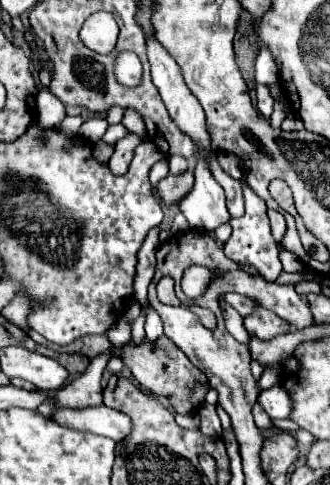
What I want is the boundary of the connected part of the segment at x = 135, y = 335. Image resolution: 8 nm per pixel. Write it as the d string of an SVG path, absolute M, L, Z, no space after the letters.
M146 310L133 322L132 324L132 337L130 342L141 344L145 338L144 325L146 321Z

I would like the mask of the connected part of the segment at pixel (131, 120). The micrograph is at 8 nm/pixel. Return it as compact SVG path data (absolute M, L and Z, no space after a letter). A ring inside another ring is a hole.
M124 112L124 118L122 118L122 124L128 132L132 134L138 134L140 138L144 138L146 130L144 130L144 124L142 124L142 118L138 118L136 112Z

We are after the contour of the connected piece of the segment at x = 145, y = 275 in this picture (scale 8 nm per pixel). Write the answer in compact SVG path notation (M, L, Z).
M152 228L150 230L150 236L146 238L146 244L142 246L142 252L140 252L140 260L138 260L138 268L136 268L136 280L134 280L134 286L136 286L136 298L138 302L142 304L142 308L148 304L148 284L154 276L154 264L156 264L156 248L158 248L158 228Z

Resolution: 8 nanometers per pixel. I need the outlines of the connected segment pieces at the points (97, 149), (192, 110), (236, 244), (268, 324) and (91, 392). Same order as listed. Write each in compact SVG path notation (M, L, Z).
M96 142L94 144L94 148L92 148L92 156L100 162L100 164L104 164L104 166L108 166L108 160L110 160L110 156L112 156L112 152L114 152L114 148L110 146L110 144L106 144L106 142Z
M146 40L146 46L148 46L148 58L150 58L150 64L152 64L152 80L154 80L154 86L158 88L160 96L162 96L162 102L170 114L170 118L174 120L174 124L192 138L192 142L202 148L204 152L208 154L214 154L214 150L210 148L210 136L206 132L206 122L204 122L204 112L202 112L202 106L198 104L198 100L194 100L192 92L186 88L184 80L182 80L182 72L178 68L178 64L172 60L172 56L162 48L162 44L154 40Z
M242 182L242 192L244 192L244 204L246 204L246 214L242 218L234 218L230 220L232 226L232 236L230 240L224 244L224 254L234 260L234 262L244 262L244 264L252 264L260 270L260 274L274 282L278 278L278 274L282 272L282 264L280 264L280 248L270 232L270 220L266 216L266 202L252 190L248 188L248 184Z
M256 308L250 316L244 318L246 330L262 340L270 340L274 336L290 332L290 324L278 318L274 312L266 312L264 308Z
M98 354L92 358L88 370L80 374L76 380L68 382L60 390L52 394L48 402L44 402L38 412L44 416L52 416L54 408L88 408L88 406L100 406L102 404L102 372L112 356Z

